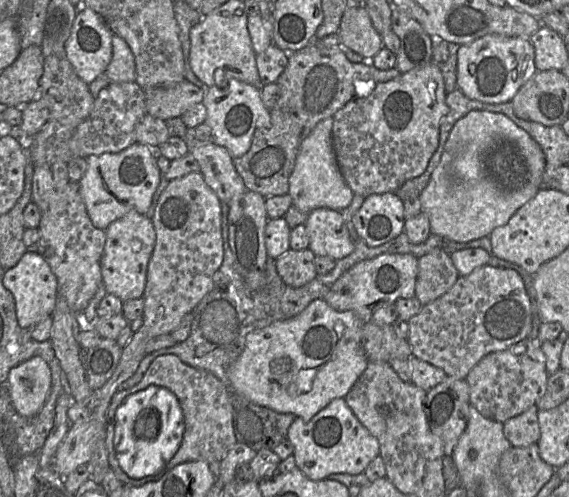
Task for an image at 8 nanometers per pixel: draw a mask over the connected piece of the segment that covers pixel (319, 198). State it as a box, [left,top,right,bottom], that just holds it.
[288,117,354,214]

